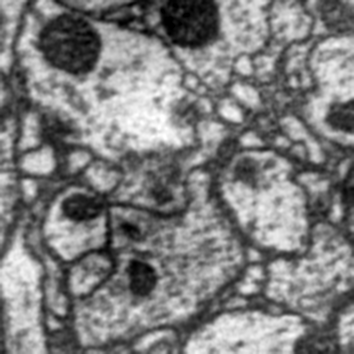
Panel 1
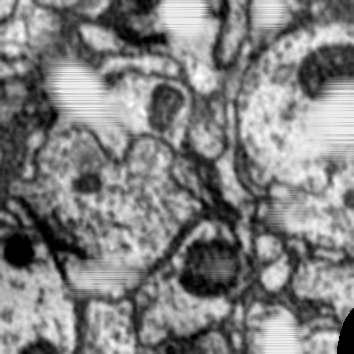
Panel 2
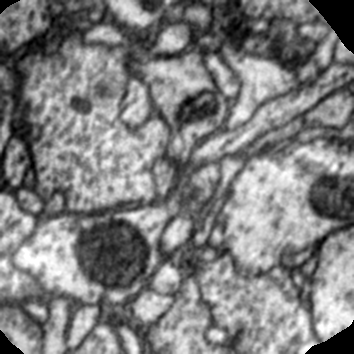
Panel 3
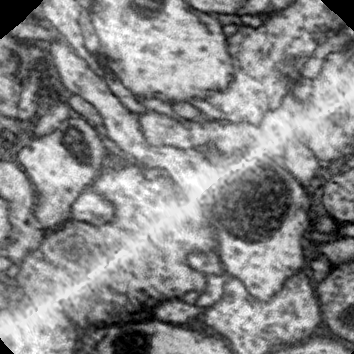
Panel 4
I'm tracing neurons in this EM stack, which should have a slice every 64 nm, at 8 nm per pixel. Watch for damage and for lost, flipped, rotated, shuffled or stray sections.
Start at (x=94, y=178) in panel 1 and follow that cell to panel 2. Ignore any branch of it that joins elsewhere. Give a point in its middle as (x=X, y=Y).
(x=206, y=141)

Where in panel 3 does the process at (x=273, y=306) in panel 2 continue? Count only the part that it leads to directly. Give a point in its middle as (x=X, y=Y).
(x=129, y=340)

